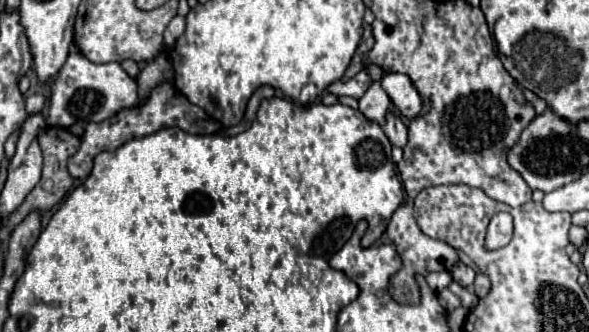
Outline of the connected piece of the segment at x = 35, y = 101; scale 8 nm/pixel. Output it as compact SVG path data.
M35 94L25 99L25 109L27 112L27 115L30 116L35 113L39 113L42 111L45 103L46 103L46 97Z

